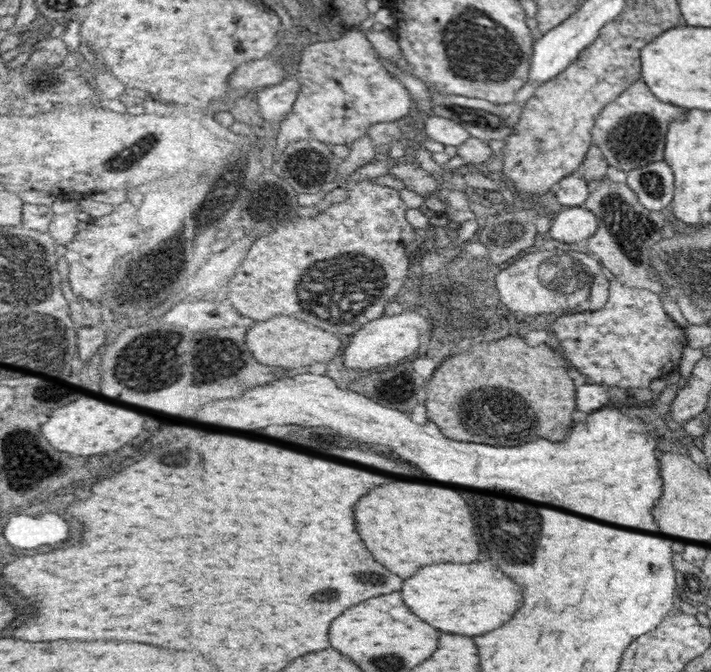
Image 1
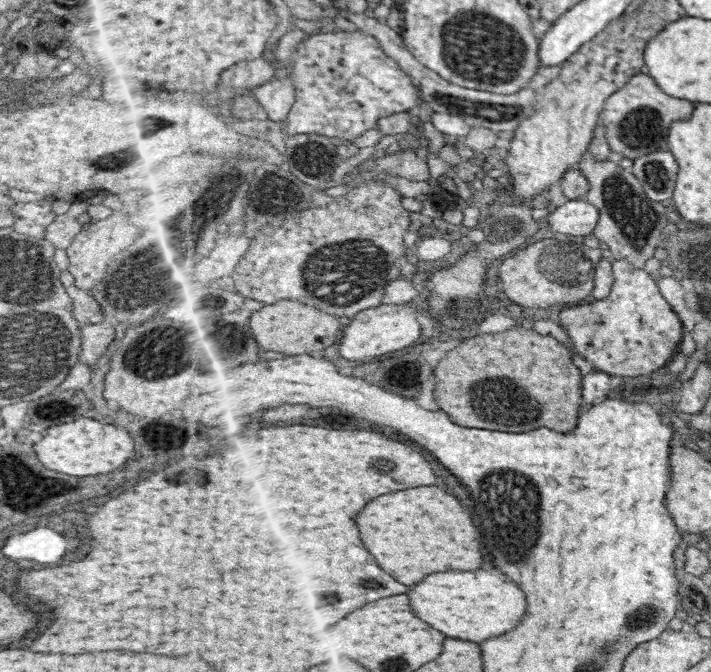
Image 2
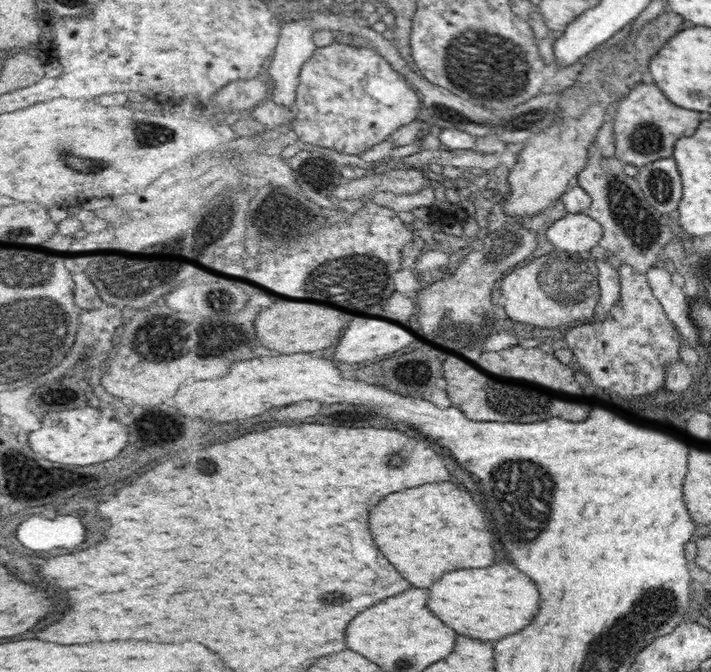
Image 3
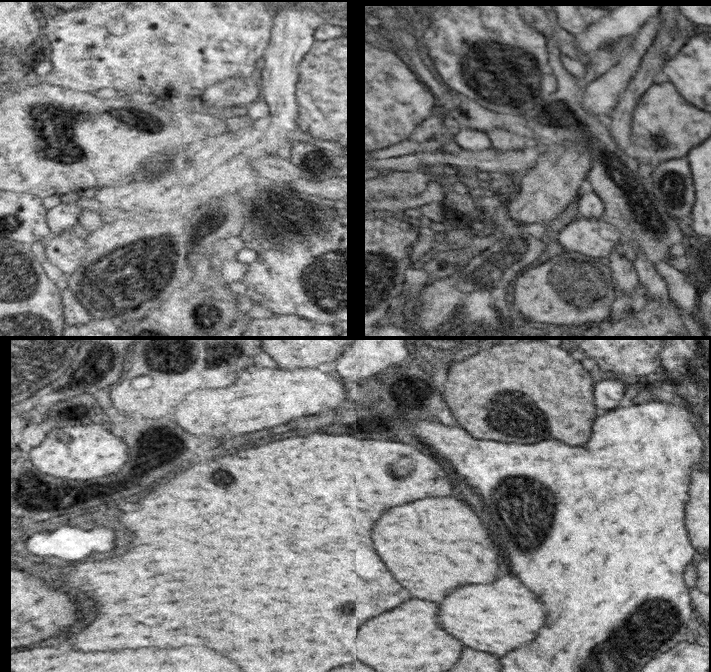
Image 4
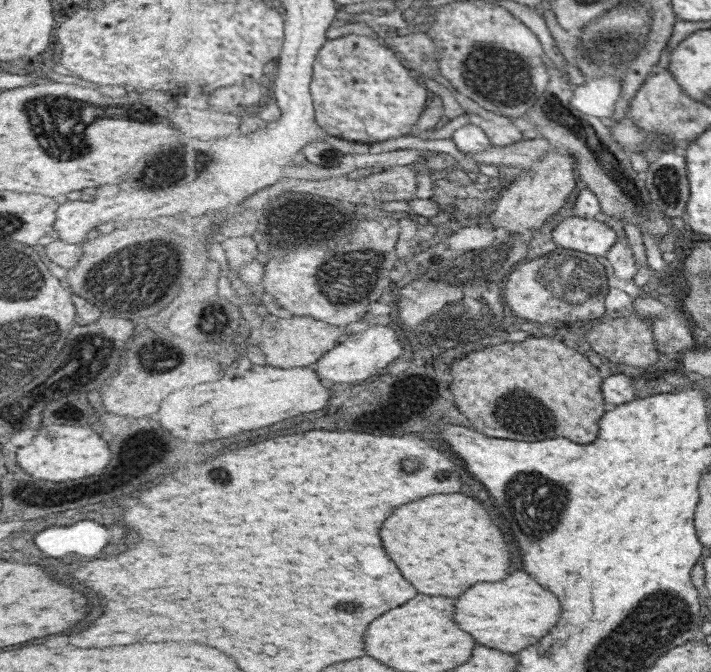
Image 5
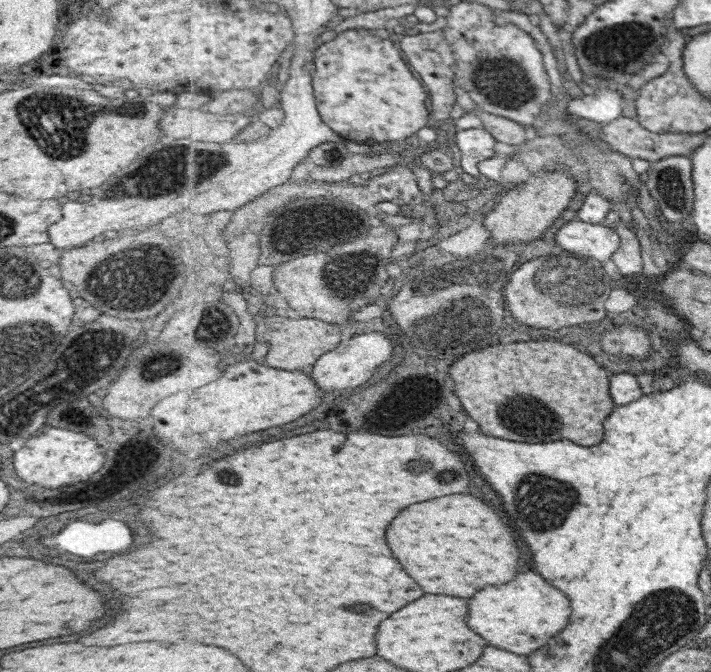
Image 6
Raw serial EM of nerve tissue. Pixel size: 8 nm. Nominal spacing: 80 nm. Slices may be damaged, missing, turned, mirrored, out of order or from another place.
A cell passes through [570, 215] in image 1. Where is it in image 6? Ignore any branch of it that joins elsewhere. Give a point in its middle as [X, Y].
[597, 241]

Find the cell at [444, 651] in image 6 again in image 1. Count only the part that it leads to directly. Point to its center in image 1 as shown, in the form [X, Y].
[376, 632]

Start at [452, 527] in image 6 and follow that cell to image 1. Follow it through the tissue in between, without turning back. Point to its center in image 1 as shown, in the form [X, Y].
[408, 526]

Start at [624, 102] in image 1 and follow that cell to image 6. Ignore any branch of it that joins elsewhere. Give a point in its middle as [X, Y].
[671, 104]

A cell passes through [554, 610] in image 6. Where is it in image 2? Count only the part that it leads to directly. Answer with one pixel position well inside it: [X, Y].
[472, 606]

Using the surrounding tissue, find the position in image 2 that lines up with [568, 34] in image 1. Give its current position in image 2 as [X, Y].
[567, 26]

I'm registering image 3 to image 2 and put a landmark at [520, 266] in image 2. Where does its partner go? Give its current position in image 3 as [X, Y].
[520, 279]

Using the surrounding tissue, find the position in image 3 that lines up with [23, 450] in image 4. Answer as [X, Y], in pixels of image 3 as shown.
[15, 438]

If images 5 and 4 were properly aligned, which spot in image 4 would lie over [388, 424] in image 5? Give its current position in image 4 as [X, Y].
[386, 428]

